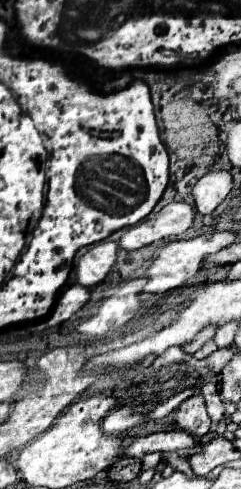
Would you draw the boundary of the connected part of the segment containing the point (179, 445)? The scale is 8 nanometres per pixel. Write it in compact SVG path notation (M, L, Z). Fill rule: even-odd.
M164 431L164 433L152 433L146 437L138 437L124 449L122 457L142 459L146 453L152 453L152 451L182 451L194 445L196 445L196 439L186 431Z

